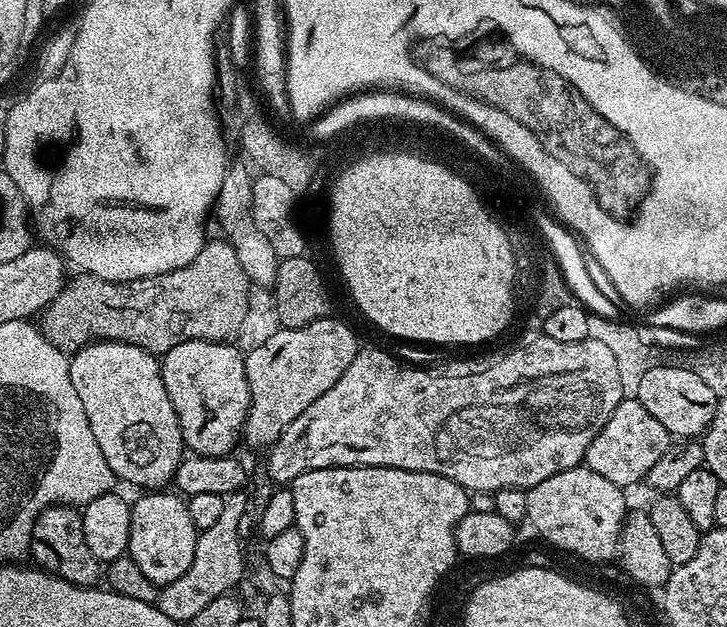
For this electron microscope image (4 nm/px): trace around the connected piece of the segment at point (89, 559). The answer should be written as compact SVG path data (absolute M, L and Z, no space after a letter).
M51 504L34 522L30 556L46 572L60 576L66 582L83 588L91 588L102 576L102 561L90 554L86 546L86 534L82 534L82 512L79 507Z

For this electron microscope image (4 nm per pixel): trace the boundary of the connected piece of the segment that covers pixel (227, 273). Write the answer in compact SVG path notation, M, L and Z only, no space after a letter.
M224 238L209 239L204 249L194 258L173 272L154 274L150 278L131 280L125 284L111 284L97 276L76 274L65 283L64 289L48 304L38 320L38 327L53 348L65 354L77 352L97 340L117 340L130 346L138 346L153 354L163 354L182 346L182 342L195 340L218 340L228 342L246 315L250 281L238 262L235 247Z

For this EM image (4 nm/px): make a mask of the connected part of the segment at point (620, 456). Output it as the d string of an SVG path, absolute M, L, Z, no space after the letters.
M625 398L621 400L619 406L610 414L610 422L598 430L594 442L586 450L583 463L594 474L602 474L602 478L607 478L614 482L619 488L625 490L631 489L631 484L643 481L649 474L650 469L654 467L654 462L666 454L666 450L671 448L674 443L674 437L642 406L642 402L635 398Z

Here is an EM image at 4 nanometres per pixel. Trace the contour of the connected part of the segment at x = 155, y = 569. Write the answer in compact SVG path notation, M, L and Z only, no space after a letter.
M148 490L140 494L136 501L133 499L130 507L130 542L126 555L138 562L142 574L158 586L182 578L194 562L198 535L194 522L190 522L187 499L172 490Z

